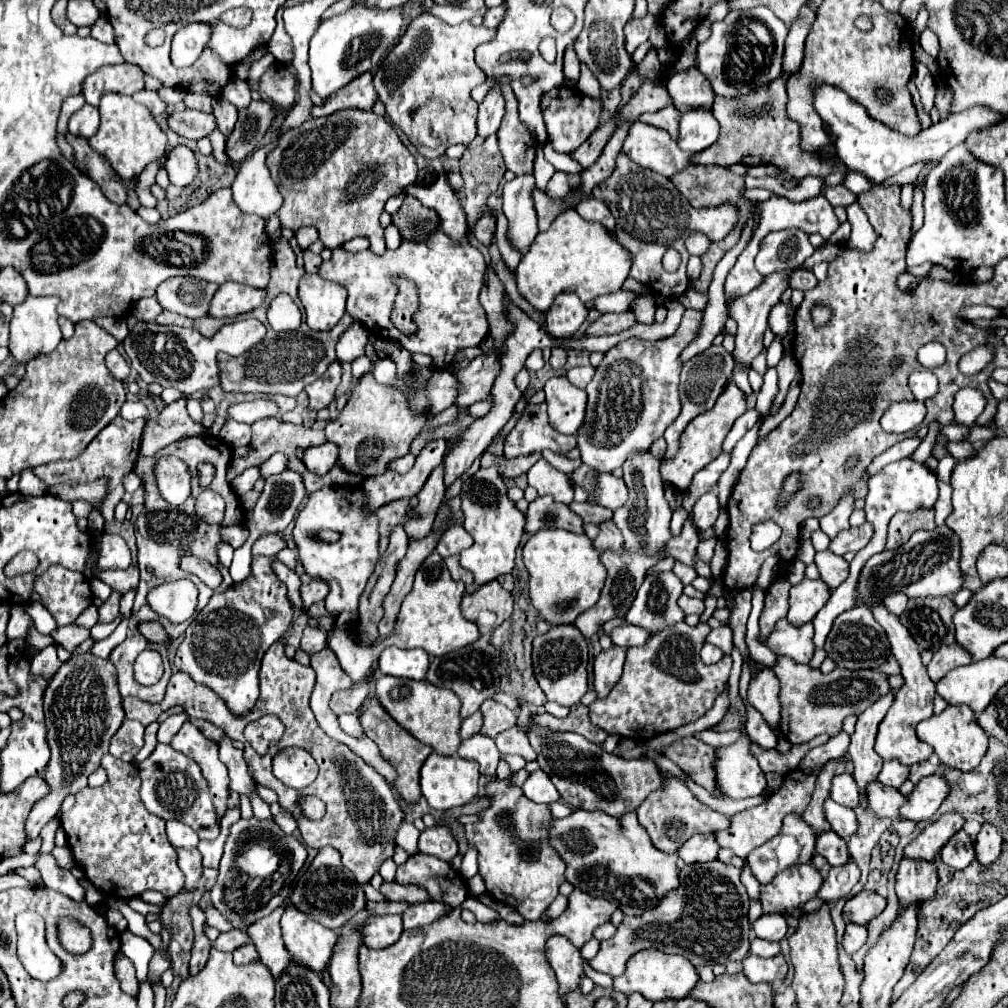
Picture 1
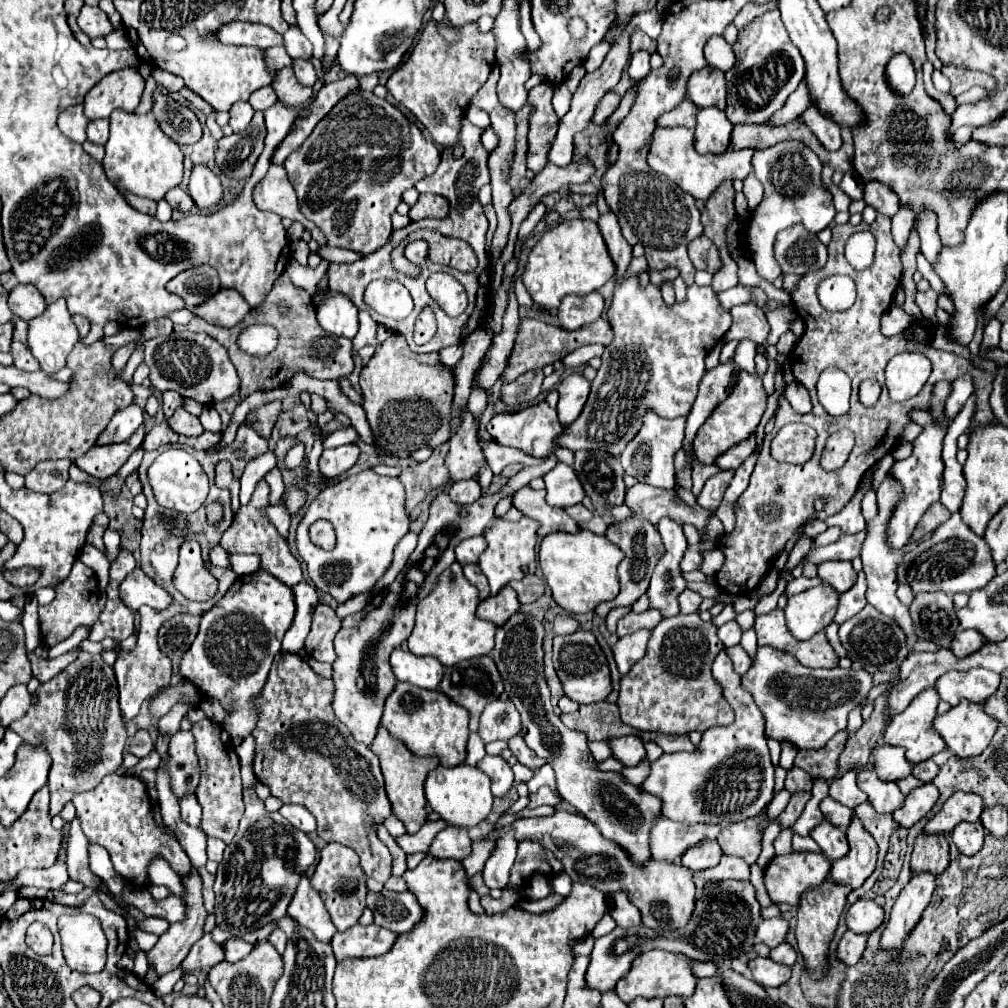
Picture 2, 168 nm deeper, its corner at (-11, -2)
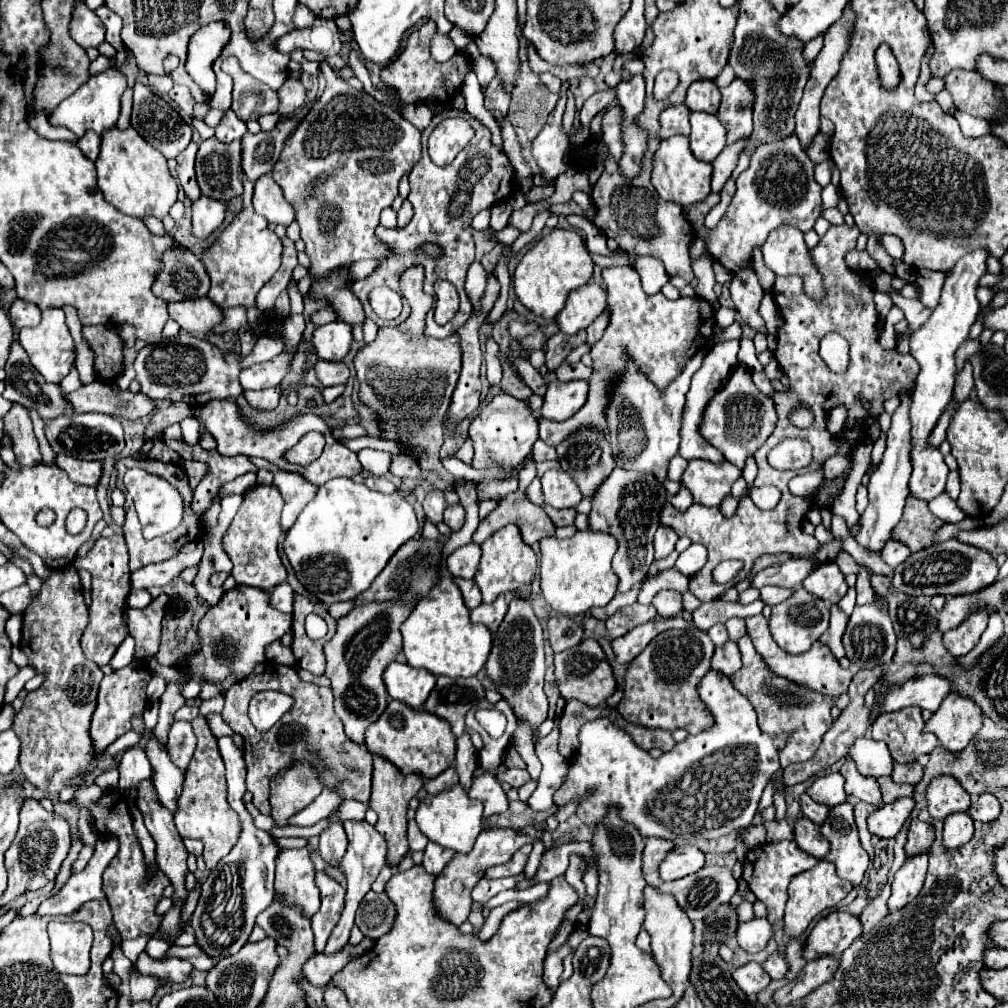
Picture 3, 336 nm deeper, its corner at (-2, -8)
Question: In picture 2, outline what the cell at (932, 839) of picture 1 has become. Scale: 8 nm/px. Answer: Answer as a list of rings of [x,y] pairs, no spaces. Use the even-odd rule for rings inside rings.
[[[954,792],[944,804],[942,808],[928,820],[928,824],[924,826],[926,832],[936,832],[936,834],[948,834],[952,832],[952,828],[958,822],[964,820],[978,820],[980,812],[982,812],[982,800],[980,796],[972,794],[972,792]]]

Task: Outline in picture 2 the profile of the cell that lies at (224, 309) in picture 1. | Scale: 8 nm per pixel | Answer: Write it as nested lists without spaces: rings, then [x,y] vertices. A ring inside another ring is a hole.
[[[232,288],[218,290],[214,296],[204,300],[192,310],[196,316],[204,318],[208,324],[232,328],[242,322],[242,318],[250,312],[248,302]]]

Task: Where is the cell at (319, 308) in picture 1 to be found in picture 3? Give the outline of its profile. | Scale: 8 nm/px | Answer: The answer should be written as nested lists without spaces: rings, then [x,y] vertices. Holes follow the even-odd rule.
[[[335,320],[313,332],[313,346],[323,360],[343,360],[351,348],[351,326]]]

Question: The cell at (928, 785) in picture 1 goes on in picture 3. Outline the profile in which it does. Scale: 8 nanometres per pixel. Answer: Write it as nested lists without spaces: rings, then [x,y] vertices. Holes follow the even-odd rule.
[[[897,798],[891,804],[881,806],[869,816],[869,832],[879,838],[893,838],[905,824],[905,820],[911,816],[915,808],[913,798]]]

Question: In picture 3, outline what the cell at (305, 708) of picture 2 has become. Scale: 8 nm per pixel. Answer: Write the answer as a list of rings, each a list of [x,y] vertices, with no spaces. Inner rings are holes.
[[[267,660],[263,664],[259,664],[243,682],[231,686],[225,694],[225,710],[223,710],[223,720],[227,726],[231,726],[235,732],[239,732],[245,740],[245,764],[247,764],[247,790],[253,794],[253,804],[259,808],[259,812],[263,814],[271,814],[271,802],[269,802],[269,796],[271,796],[271,790],[269,790],[269,782],[283,770],[291,768],[293,762],[299,762],[301,760],[301,754],[315,754],[317,756],[317,762],[315,764],[321,764],[325,776],[323,778],[323,786],[325,788],[331,788],[335,786],[341,800],[359,800],[359,802],[369,802],[369,792],[371,792],[371,772],[373,772],[373,760],[371,760],[371,752],[367,750],[365,744],[355,744],[351,742],[345,732],[343,732],[343,724],[341,720],[335,716],[333,712],[333,694],[331,694],[331,688],[321,688],[321,686],[315,686],[311,682],[303,682],[295,668],[293,666],[285,666],[285,664],[277,664],[273,660]],[[263,690],[277,690],[277,692],[283,692],[287,696],[291,696],[295,702],[293,702],[293,708],[277,722],[277,726],[273,726],[271,730],[267,732],[259,732],[255,730],[255,726],[251,724],[251,720],[247,718],[247,704],[249,700],[253,698],[253,694],[257,692],[263,692]]]

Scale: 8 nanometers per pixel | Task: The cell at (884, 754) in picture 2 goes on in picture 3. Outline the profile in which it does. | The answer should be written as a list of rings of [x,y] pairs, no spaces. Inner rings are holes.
[[[857,738],[849,754],[863,776],[879,778],[889,776],[893,770],[893,758],[885,742],[875,742],[871,738]]]

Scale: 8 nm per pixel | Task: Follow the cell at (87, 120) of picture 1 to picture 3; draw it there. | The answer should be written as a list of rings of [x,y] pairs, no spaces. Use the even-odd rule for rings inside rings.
[[[89,130],[87,134],[83,134],[77,142],[77,146],[81,148],[81,152],[89,158],[89,160],[97,160],[97,154],[99,154],[99,144],[101,144],[101,138]]]

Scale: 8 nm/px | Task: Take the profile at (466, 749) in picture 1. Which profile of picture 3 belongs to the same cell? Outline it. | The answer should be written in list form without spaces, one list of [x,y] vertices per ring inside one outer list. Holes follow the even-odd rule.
[[[483,772],[483,774],[475,776],[469,794],[471,794],[471,798],[483,800],[485,816],[503,814],[507,810],[507,796],[493,772]]]

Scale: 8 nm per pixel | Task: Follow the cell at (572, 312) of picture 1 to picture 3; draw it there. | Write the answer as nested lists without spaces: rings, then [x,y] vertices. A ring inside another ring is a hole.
[[[585,284],[573,290],[565,308],[555,316],[561,332],[575,334],[587,328],[607,306],[607,292],[597,284]]]

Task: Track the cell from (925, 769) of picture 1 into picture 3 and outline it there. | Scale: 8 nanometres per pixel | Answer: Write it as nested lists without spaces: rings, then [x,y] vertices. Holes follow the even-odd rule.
[[[919,762],[895,764],[895,770],[893,770],[891,778],[897,784],[911,784],[911,786],[915,786],[919,782],[919,778],[923,778],[923,766]]]

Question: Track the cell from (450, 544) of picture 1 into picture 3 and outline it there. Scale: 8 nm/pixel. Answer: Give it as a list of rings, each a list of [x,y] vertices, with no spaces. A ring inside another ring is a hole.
[[[469,542],[461,548],[457,548],[449,558],[447,558],[447,568],[451,570],[453,576],[459,578],[473,578],[477,564],[481,558],[481,546],[475,542]]]

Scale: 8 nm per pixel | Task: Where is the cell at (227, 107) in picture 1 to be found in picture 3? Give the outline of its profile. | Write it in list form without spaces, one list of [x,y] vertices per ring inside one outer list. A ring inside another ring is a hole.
[[[227,110],[225,116],[221,118],[219,126],[215,128],[215,138],[221,140],[221,142],[225,142],[225,144],[229,144],[229,142],[233,142],[237,138],[243,138],[245,132],[247,132],[245,122],[239,120],[233,110]]]

